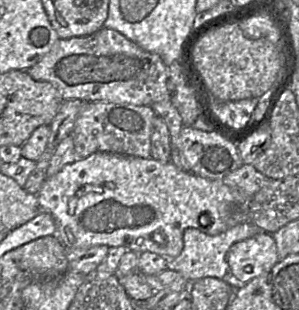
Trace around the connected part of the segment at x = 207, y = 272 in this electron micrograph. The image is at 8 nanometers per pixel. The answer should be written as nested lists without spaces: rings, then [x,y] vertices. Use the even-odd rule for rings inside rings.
[[[253,222],[237,224],[218,235],[208,235],[196,228],[187,228],[183,234],[183,250],[177,257],[168,262],[167,269],[181,273],[189,281],[215,277],[227,281],[235,288],[234,276],[232,274],[230,276],[231,271],[227,262],[227,253],[234,243],[253,237],[261,232],[264,232],[264,230]]]

